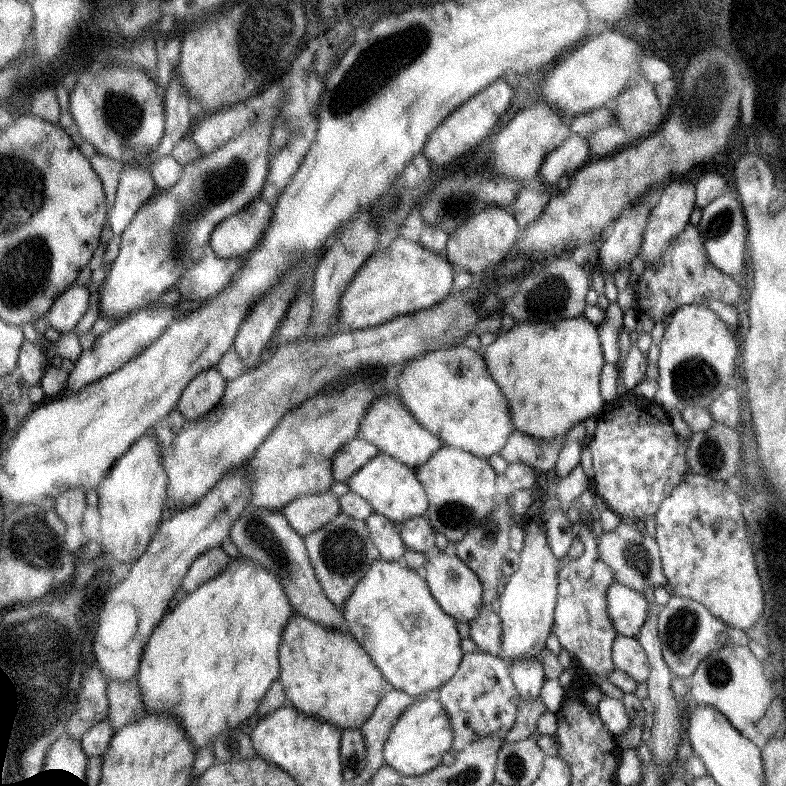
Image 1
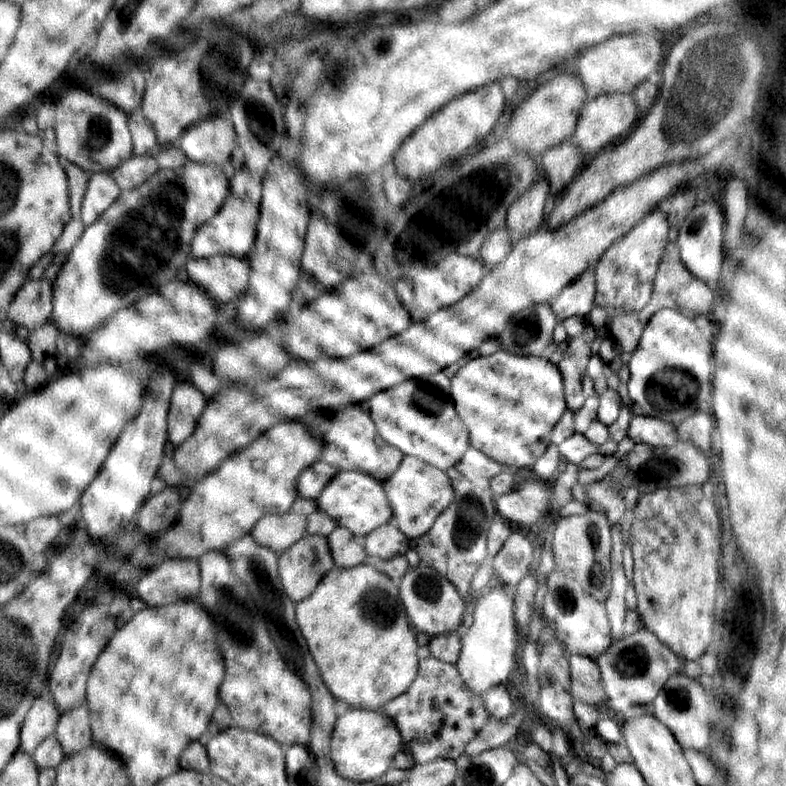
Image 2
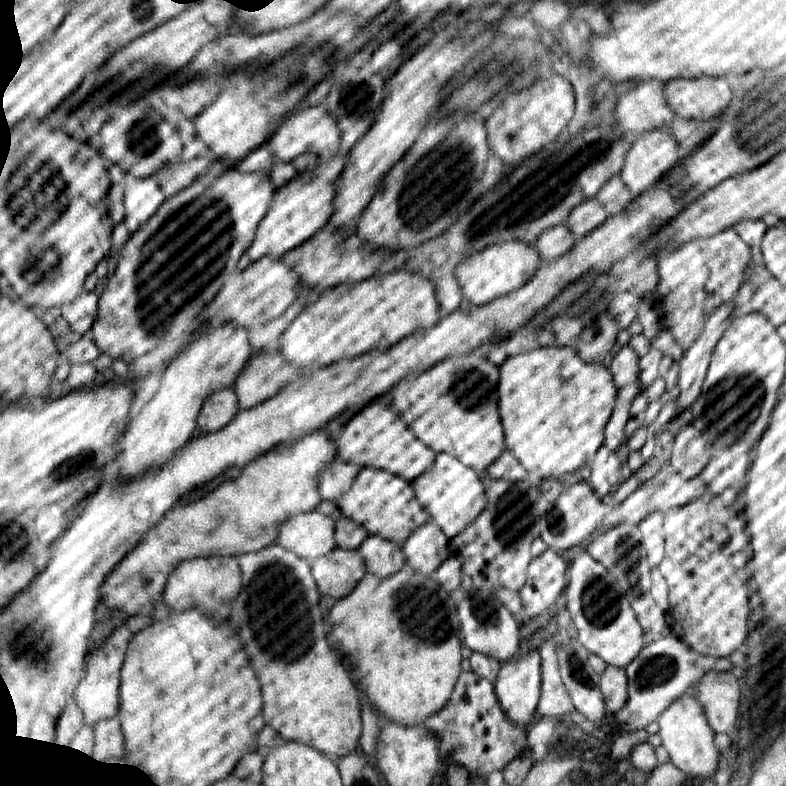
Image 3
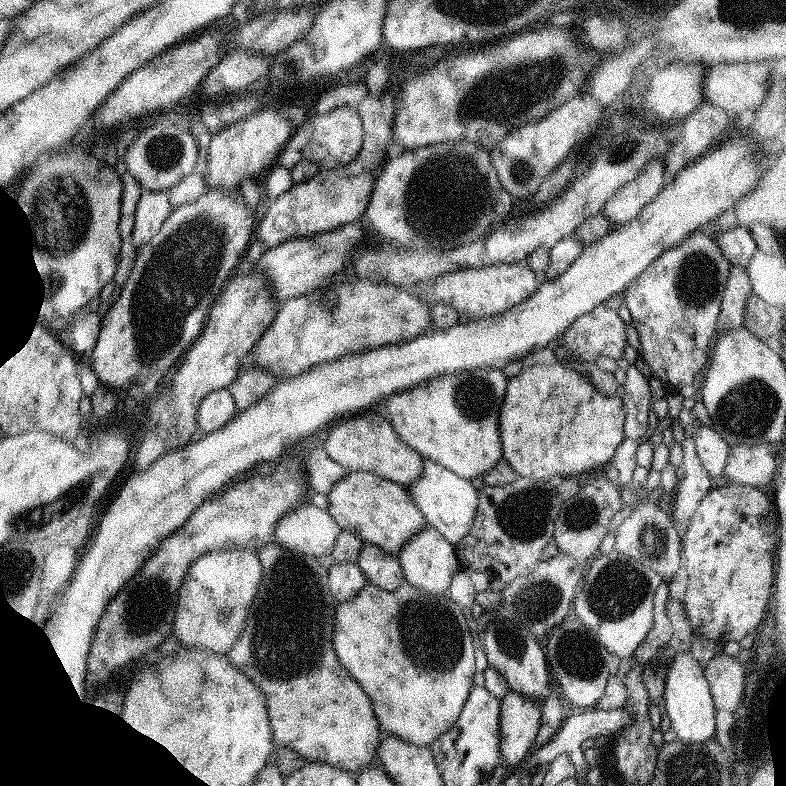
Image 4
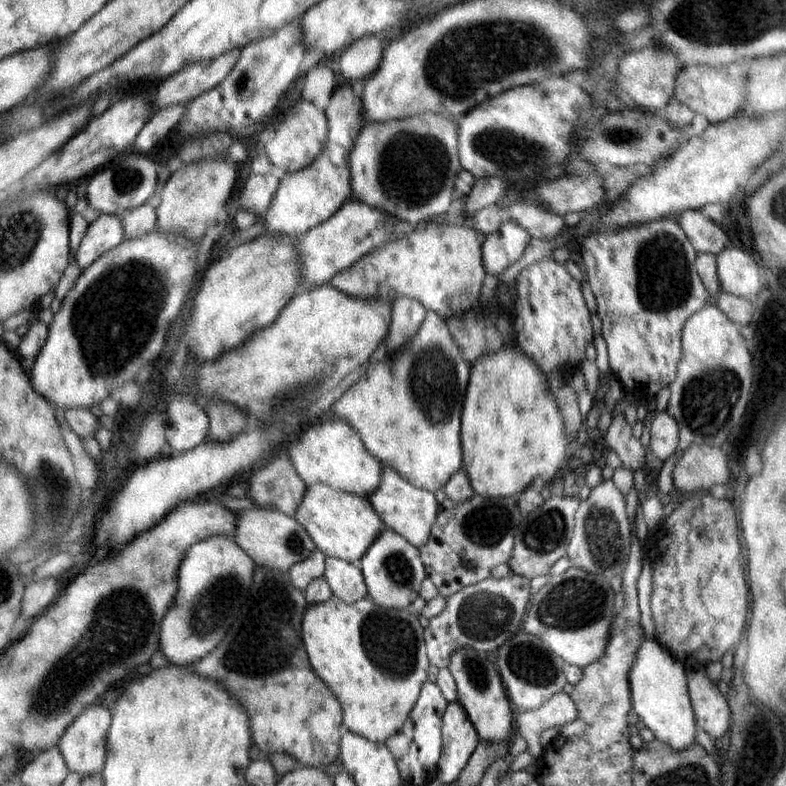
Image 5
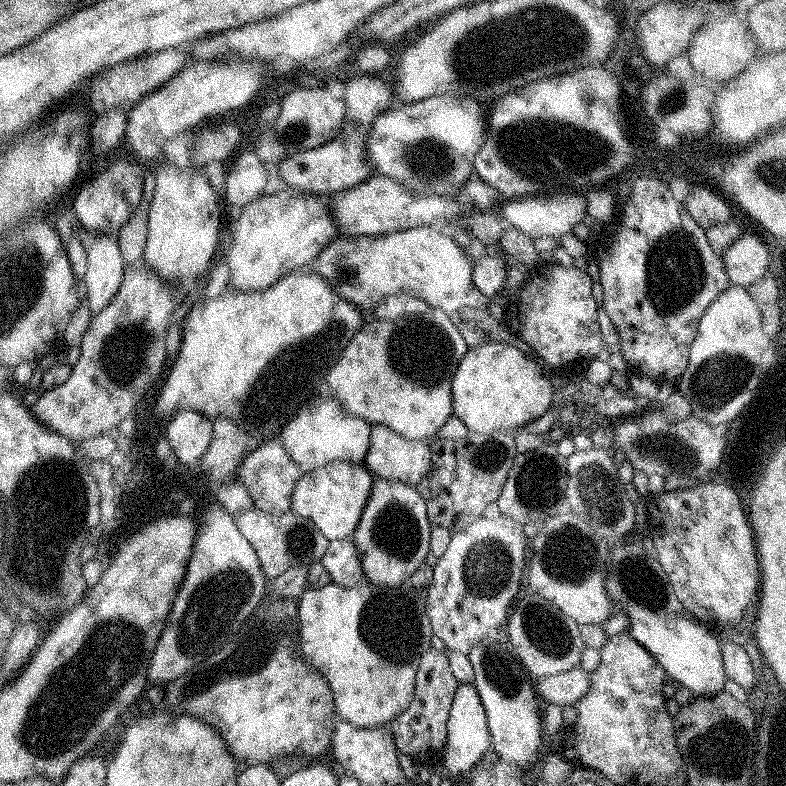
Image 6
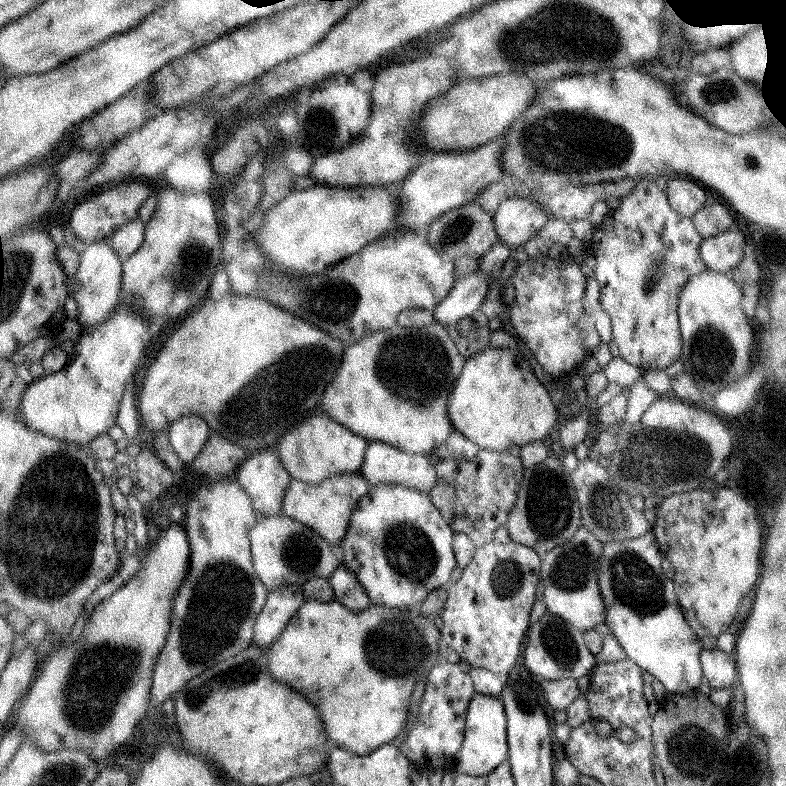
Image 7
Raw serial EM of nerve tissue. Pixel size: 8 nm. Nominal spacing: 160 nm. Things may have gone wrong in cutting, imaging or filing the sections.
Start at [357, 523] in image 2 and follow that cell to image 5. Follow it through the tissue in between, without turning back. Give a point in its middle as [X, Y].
[341, 525]

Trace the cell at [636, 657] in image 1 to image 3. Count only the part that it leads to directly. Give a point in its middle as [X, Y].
[615, 685]

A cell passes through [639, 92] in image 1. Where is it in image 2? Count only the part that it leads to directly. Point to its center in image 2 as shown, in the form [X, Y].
[604, 120]

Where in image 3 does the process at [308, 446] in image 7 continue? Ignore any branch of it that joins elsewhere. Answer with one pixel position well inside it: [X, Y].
[377, 437]

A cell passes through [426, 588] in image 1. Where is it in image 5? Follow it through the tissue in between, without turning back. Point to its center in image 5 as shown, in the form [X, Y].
[377, 659]

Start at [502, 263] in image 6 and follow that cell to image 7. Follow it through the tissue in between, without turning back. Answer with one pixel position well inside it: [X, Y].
[467, 296]

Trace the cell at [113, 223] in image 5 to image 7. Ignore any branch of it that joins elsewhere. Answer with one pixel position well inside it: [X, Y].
[98, 288]

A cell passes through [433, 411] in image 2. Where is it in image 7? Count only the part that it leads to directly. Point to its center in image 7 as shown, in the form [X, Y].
[395, 388]

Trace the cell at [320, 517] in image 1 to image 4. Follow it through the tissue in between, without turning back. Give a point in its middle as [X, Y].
[312, 530]

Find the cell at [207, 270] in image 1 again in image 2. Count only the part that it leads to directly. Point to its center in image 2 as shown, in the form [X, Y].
[222, 277]

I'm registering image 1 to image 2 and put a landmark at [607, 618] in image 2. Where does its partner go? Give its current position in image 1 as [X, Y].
[641, 602]

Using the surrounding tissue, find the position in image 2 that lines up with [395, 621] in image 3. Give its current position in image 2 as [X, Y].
[345, 619]

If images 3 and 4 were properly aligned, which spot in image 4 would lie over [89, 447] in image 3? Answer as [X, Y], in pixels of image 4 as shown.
[106, 459]

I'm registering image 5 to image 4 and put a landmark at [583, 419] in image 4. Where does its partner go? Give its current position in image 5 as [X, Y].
[547, 420]

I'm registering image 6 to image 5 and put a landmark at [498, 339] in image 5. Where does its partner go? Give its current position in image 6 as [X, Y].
[502, 333]

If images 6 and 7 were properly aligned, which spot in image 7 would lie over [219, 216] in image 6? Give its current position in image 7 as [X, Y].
[220, 223]

